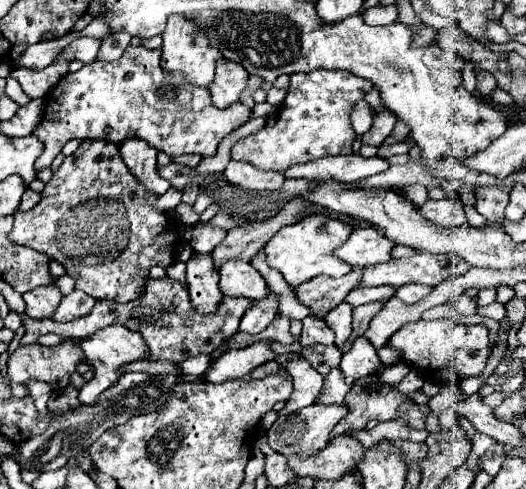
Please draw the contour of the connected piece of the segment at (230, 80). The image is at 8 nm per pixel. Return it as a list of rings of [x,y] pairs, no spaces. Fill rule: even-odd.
[[[224,57],[216,63],[216,77],[210,85],[212,103],[218,109],[226,109],[240,101],[240,93],[248,87],[248,73],[240,63],[226,61]]]

